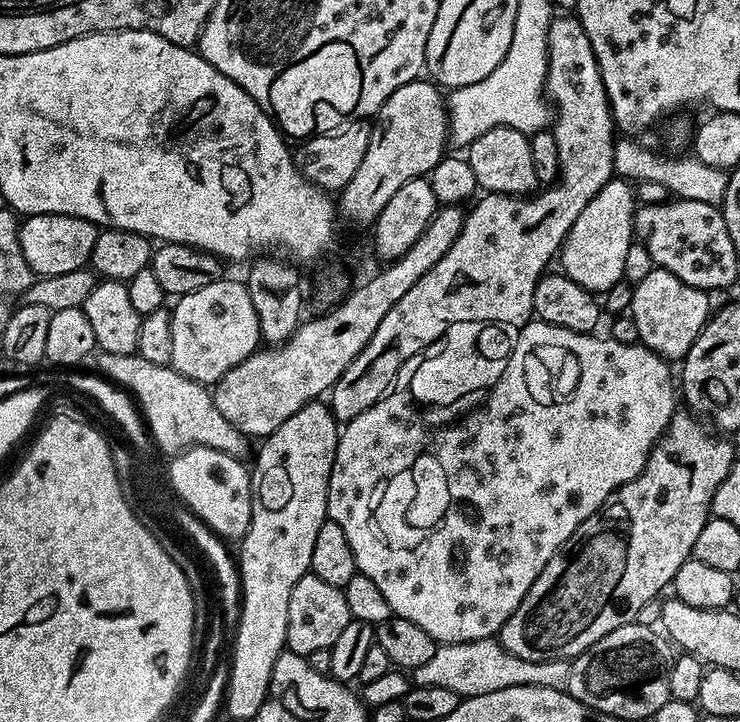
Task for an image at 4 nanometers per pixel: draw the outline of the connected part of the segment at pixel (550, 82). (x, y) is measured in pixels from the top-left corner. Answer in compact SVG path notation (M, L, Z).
M557 15L553 19L550 30L548 31L548 77L544 83L546 95L554 105L554 131L556 133L556 145L558 146L558 158L560 159L559 182L551 185L547 189L548 192L541 198L540 212L544 216L500 216L501 201L495 195L484 194L479 197L467 209L464 217L464 225L462 226L462 234L458 234L458 238L454 238L454 244L450 246L450 250L446 250L446 254L442 254L442 262L434 265L434 270L426 270L426 274L422 274L422 278L418 278L418 282L414 282L414 286L410 286L408 293L403 296L397 304L386 314L386 318L382 318L378 330L374 330L374 338L370 338L370 342L366 342L366 350L362 350L362 354L358 354L358 358L354 358L354 362L350 362L350 366L342 374L342 378L338 378L338 382L330 389L330 407L333 416L337 421L347 422L355 418L358 414L362 414L366 410L370 410L370 406L374 406L381 398L388 394L392 385L396 383L396 375L402 370L402 366L407 360L416 360L416 348L420 345L427 344L428 340L434 343L433 337L445 325L452 324L455 320L485 319L485 321L493 321L503 326L523 326L533 319L534 313L534 286L540 277L545 275L548 263L553 263L554 257L559 253L561 244L564 243L566 234L570 230L570 226L574 226L574 218L578 218L578 214L582 214L582 210L586 210L586 202L590 202L590 198L594 198L598 194L598 190L602 190L602 186L606 186L608 180L613 179L614 173L612 168L612 149L614 143L614 125L612 123L612 111L608 105L608 95L606 94L606 86L602 82L602 74L598 70L598 62L594 58L594 50L590 46L590 38L586 38L586 34L582 30L579 19L575 15L569 16Z

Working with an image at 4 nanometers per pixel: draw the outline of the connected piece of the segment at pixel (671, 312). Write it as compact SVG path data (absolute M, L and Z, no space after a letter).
M653 267L652 272L633 287L630 318L636 327L639 343L666 361L683 361L690 346L694 346L698 334L704 329L709 315L708 292L687 285L666 269Z

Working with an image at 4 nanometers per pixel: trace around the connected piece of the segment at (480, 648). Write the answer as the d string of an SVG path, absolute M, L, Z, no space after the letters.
M493 638L439 645L434 658L414 670L414 680L417 685L446 686L446 690L454 690L454 694L461 698L494 694L494 690L506 690L510 686L542 686L564 690L570 682L570 664L567 660L530 662L526 658L518 658L505 650L499 639Z

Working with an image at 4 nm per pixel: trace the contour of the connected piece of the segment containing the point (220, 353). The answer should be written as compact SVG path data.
M221 278L179 297L171 305L174 354L171 368L178 374L205 386L215 386L238 362L261 347L260 323L243 283Z

